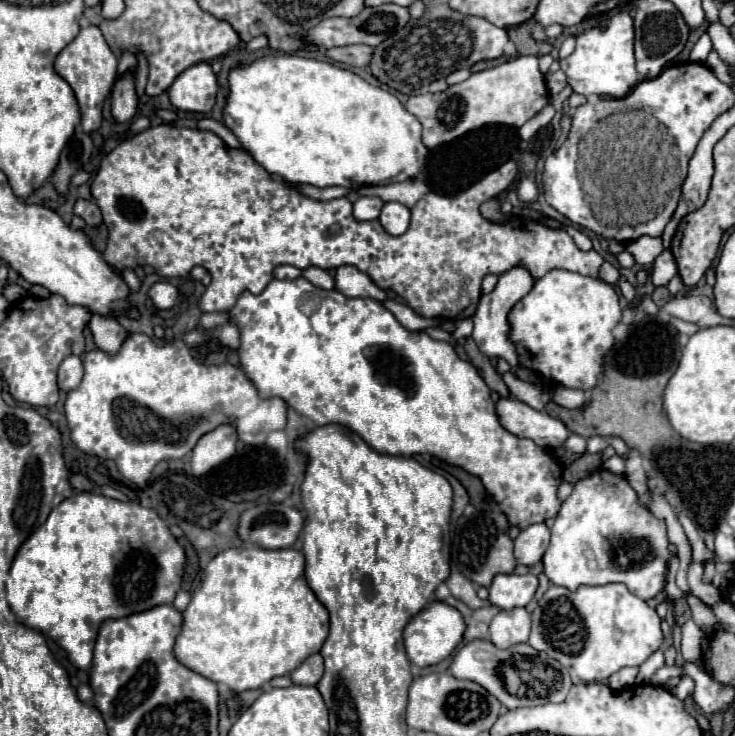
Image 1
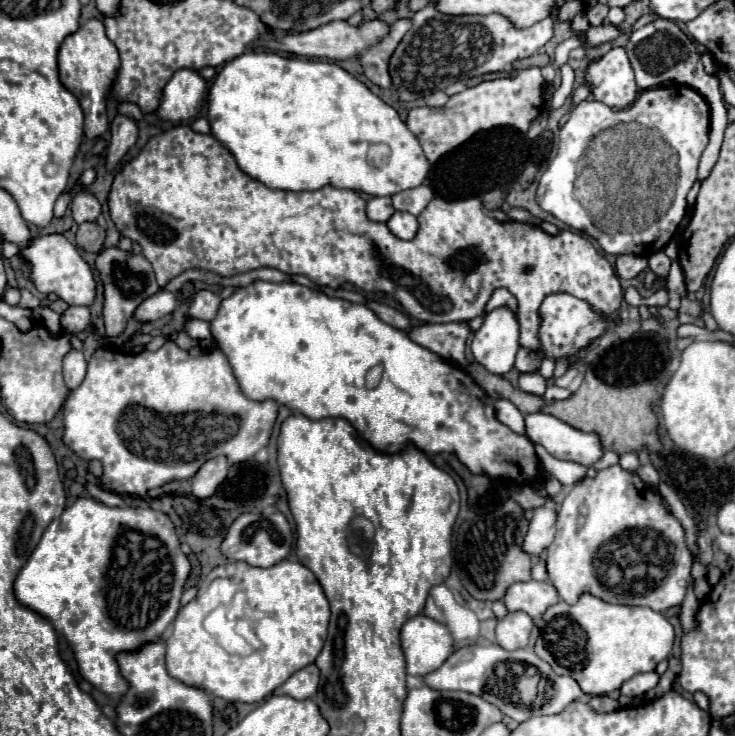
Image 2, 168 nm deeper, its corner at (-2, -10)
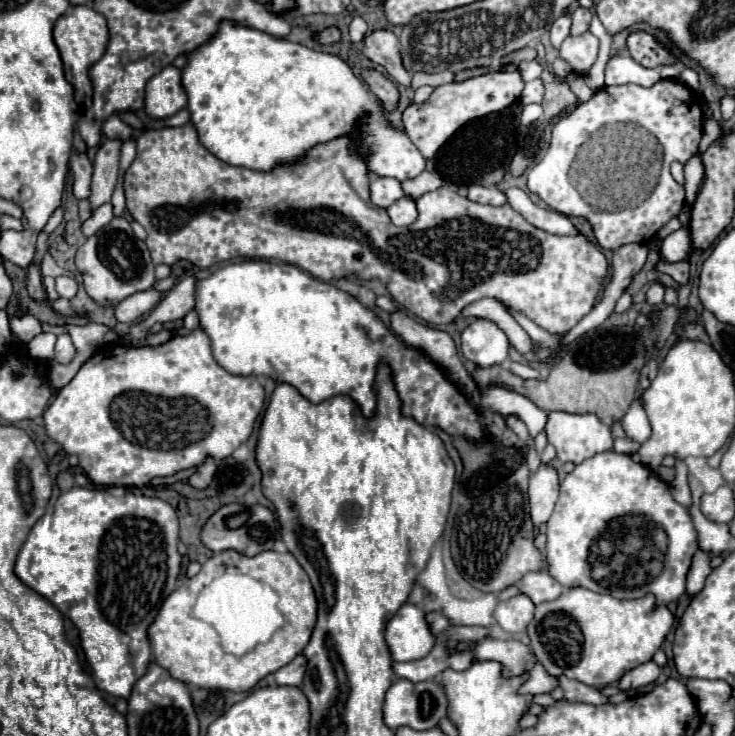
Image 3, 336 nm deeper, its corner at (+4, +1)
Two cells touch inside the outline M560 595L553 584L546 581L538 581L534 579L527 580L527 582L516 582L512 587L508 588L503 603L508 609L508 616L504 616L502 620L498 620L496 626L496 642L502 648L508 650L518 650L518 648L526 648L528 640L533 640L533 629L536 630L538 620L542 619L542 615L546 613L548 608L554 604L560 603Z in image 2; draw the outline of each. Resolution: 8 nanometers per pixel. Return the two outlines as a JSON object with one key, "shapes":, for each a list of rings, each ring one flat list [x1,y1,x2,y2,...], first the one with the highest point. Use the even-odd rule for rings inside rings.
{"shapes":[[[534,579,516,582,508,588,503,603,508,612,527,612,533,620,541,620,542,615,554,604,560,603,560,595,553,584]],[[511,612,498,620,496,626,496,642,502,648,508,650,518,650,526,648,528,640,533,640,533,629,536,630,537,622,527,612]]]}

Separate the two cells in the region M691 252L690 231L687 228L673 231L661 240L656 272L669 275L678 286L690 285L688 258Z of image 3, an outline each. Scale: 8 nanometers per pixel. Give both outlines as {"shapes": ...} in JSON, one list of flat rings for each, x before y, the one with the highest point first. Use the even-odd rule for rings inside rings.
{"shapes":[[[687,228,673,231,661,240,658,255,664,257,670,263,687,261,692,252,690,231]],[[658,255,655,270,657,273,665,273,669,275,678,283,678,286,690,285,691,281,689,278,689,263,687,261,678,261,670,263]]]}

